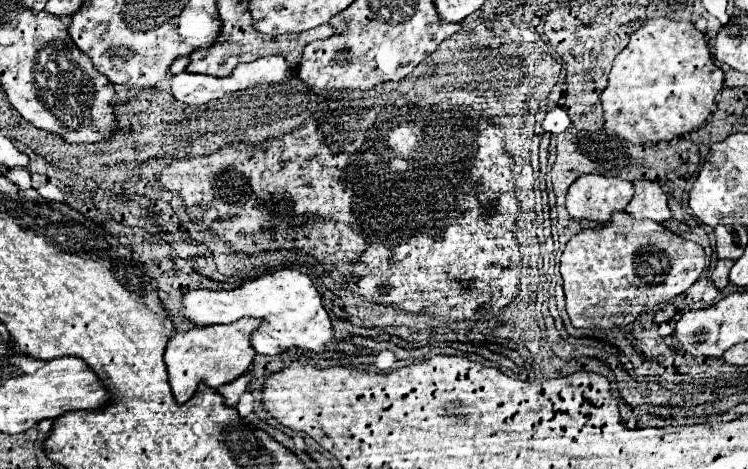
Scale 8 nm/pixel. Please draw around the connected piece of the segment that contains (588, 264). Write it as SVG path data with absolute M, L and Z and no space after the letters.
M616 212L614 218L600 228L580 230L564 248L560 274L564 280L566 312L576 328L616 328L628 326L642 312L662 306L678 294L684 294L702 274L706 254L696 242L684 240L652 220L636 220L626 212Z

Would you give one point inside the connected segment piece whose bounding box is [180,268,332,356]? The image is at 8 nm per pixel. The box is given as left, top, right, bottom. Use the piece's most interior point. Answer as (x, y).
(292, 315)

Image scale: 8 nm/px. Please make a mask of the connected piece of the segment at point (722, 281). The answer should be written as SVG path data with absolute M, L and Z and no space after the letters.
M718 260L718 264L716 264L716 268L712 270L712 282L714 282L714 286L716 288L726 288L728 286L728 272L730 272L730 268L732 268L732 260Z

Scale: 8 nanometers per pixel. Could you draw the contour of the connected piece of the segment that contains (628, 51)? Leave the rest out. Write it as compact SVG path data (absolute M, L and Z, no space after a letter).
M652 18L630 36L602 92L606 128L632 144L658 144L702 126L712 112L724 72L712 62L706 36L692 22Z

